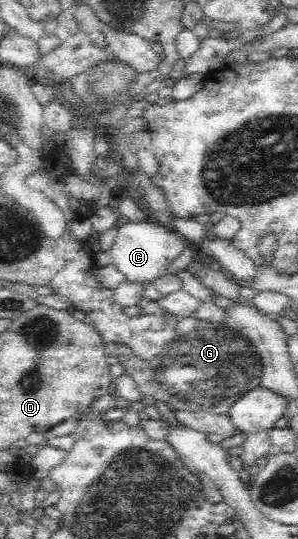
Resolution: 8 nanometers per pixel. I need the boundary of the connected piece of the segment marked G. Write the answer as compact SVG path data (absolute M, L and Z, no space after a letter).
M194 316L177 319L176 337L168 341L155 357L137 357L134 354L129 357L117 353L117 358L123 374L132 377L145 396L151 395L156 401L168 404L170 409L176 411L201 408L227 413L229 405L244 390L259 385L261 361L250 340L236 328L216 325Z

